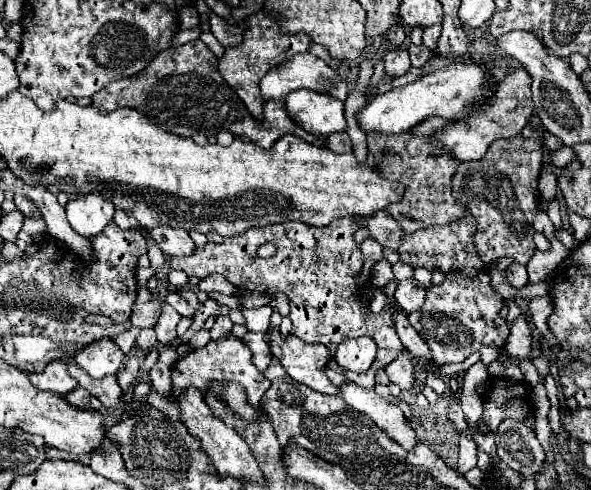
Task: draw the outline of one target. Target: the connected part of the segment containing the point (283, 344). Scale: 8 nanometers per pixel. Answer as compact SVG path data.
M275 329L271 331L271 353L281 361L291 379L305 383L319 393L339 395L339 387L335 387L325 375L325 367L331 359L327 347L307 345L301 339L295 339L295 335L283 339L279 329Z

